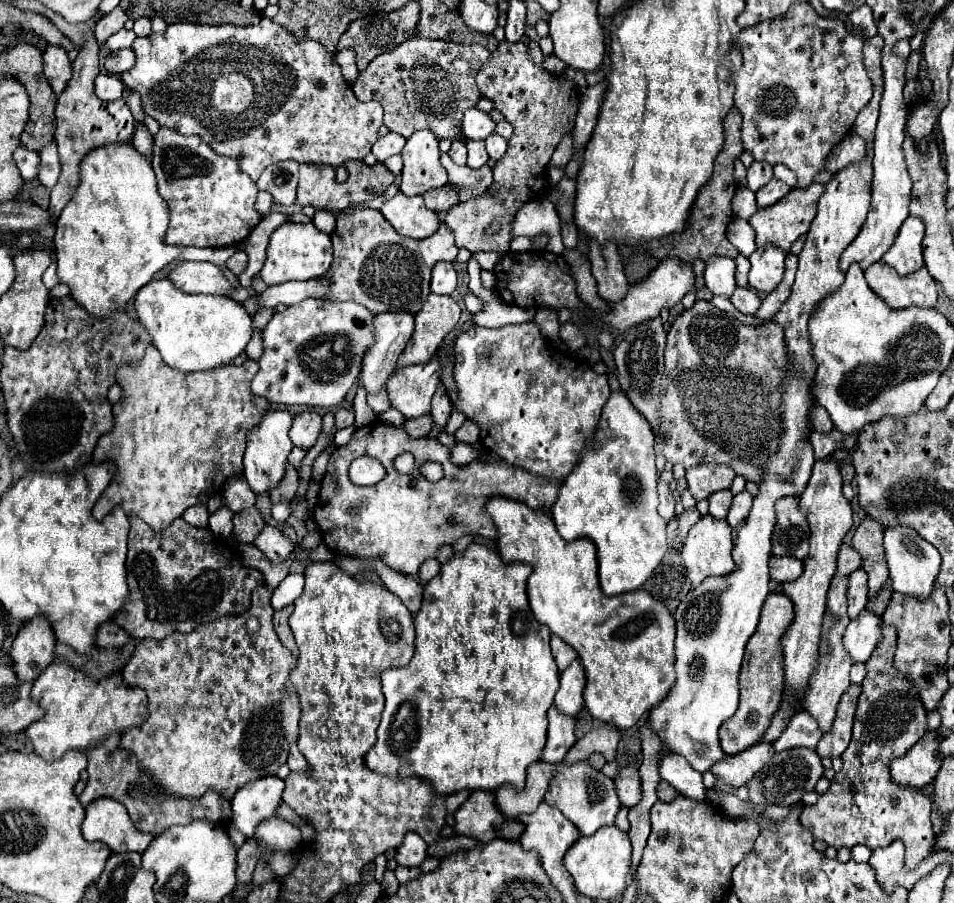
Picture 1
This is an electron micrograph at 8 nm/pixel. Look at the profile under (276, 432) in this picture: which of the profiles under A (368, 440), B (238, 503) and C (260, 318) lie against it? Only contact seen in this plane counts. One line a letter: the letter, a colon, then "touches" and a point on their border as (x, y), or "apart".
A: apart
B: touches (249, 485)
C: apart

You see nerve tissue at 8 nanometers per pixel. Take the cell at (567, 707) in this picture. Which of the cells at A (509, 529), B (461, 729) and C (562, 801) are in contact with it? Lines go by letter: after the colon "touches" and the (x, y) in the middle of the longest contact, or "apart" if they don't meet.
A: touches (585, 680)
B: touches (557, 688)
C: apart

